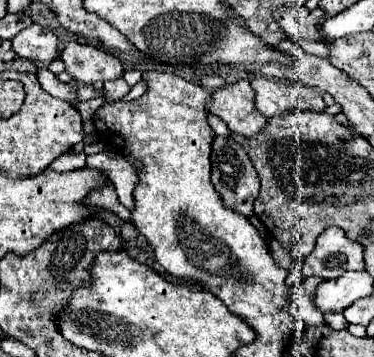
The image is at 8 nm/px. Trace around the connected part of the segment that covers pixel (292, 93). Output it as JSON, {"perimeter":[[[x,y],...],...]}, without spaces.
{"perimeter":[[[253,77],[251,87],[255,89],[257,109],[265,117],[287,115],[299,109],[307,111],[325,111],[325,101],[319,91],[302,83],[277,81],[267,77]]]}

